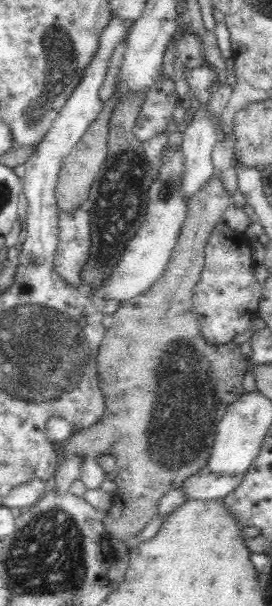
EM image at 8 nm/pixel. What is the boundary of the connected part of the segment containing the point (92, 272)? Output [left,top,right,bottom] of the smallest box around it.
[80,93,153,294]

